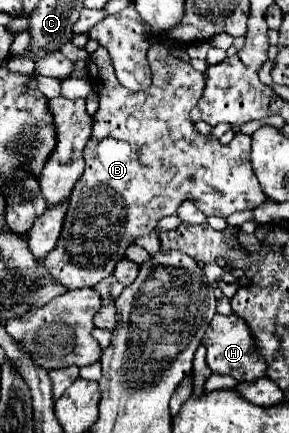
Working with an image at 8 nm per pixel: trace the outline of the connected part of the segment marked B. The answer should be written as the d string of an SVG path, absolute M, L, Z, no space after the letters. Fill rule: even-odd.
M158 46L148 50L146 58L154 74L152 86L142 92L130 92L118 82L108 50L98 48L88 58L88 80L100 96L100 108L94 116L92 138L88 140L84 152L86 170L72 190L58 244L44 258L46 270L52 270L52 274L56 274L56 278L60 278L60 282L64 282L64 286L68 286L70 290L94 286L110 276L116 262L124 258L124 250L134 244L134 238L152 232L158 220L162 220L164 216L176 216L184 200L192 200L206 216L222 218L234 212L254 210L266 200L260 184L256 182L256 176L252 174L250 136L238 132L228 146L220 144L220 140L214 136L202 136L190 120L190 110L198 104L204 92L204 76L202 72L196 72L186 60L172 60L166 56L166 50L160 50ZM72 228L82 238L74 240Z

